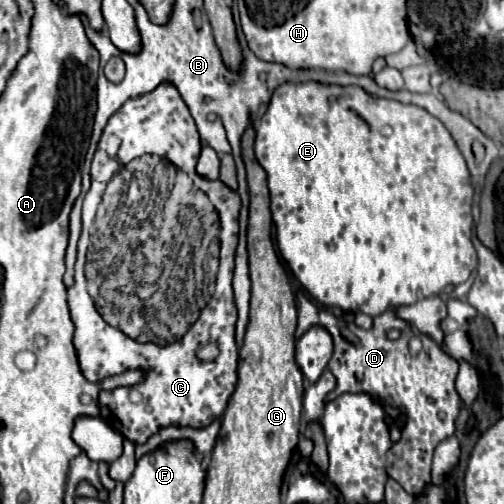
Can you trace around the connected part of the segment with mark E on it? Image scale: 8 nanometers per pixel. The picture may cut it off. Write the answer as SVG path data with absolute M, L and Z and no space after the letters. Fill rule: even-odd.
M318 81L306 83L282 83L274 89L268 111L260 119L260 129L256 131L256 159L268 173L268 189L272 197L272 217L276 225L276 241L280 255L302 283L309 295L324 307L340 307L362 311L366 315L380 315L388 307L410 305L420 297L432 297L442 293L446 285L464 283L470 273L476 269L476 251L470 241L472 237L472 195L474 189L470 185L470 173L466 161L452 139L450 131L428 111L416 105L404 105L394 99L382 99L368 95L362 87L340 87L340 85L324 85ZM348 93L348 97L340 97L336 103L328 103L328 95Z

